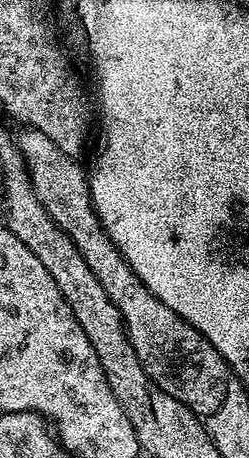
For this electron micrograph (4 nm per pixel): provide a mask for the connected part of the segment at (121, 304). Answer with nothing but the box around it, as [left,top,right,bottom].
[16,127,232,417]

